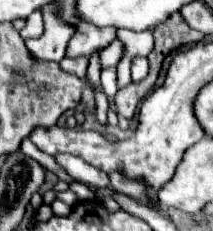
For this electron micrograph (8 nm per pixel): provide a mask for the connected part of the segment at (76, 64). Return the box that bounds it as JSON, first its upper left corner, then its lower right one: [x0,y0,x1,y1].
[60,57,88,77]

